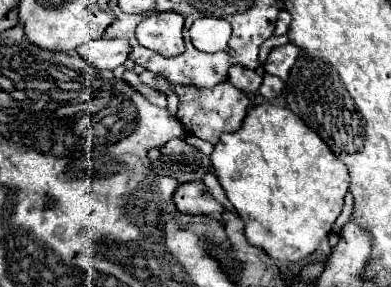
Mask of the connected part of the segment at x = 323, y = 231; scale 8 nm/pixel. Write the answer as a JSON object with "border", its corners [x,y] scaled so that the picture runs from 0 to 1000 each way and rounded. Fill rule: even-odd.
{"border":[[[696,359],[655,366],[634,387],[609,463],[568,470],[537,561],[588,707],[629,777],[629,833],[721,916],[772,909],[818,861],[875,735],[880,679],[895,645],[885,575],[844,526],[844,512],[742,380]]]}

